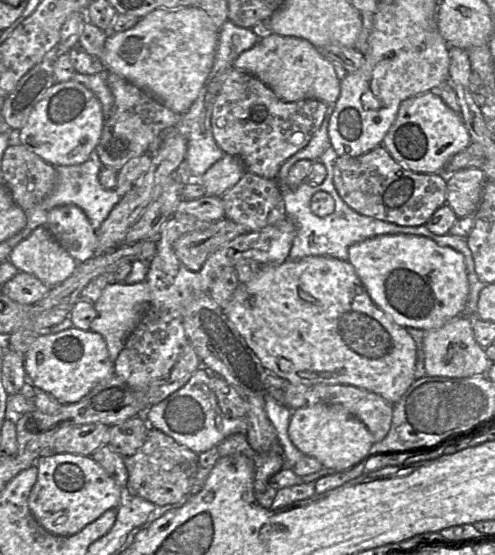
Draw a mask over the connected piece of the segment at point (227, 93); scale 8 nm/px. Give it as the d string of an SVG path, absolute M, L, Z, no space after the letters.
M232 68L213 106L212 133L222 151L239 157L247 172L276 179L282 164L309 143L328 109L317 99L285 102L257 77Z

